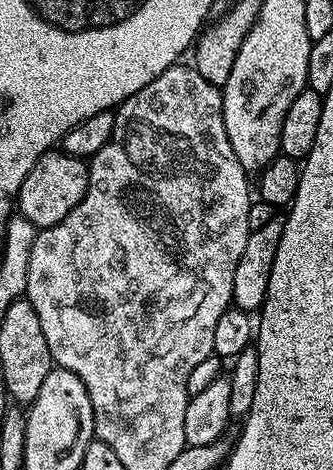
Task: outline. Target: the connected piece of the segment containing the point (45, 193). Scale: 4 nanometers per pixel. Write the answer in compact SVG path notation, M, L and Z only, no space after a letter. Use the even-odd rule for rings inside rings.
M61 149L46 151L38 158L36 165L28 169L28 177L24 177L20 185L16 200L17 214L23 215L37 229L51 227L64 221L64 217L68 217L68 213L72 213L76 205L80 205L88 189L89 176L87 160L67 155Z

